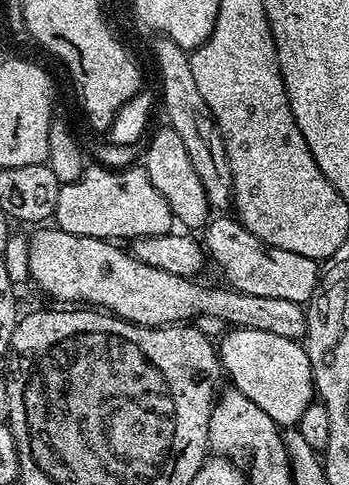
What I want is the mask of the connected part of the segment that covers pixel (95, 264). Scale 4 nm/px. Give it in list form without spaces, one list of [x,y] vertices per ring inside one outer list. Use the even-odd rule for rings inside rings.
[[[44,226],[41,232],[31,233],[29,239],[29,274],[31,283],[36,283],[42,291],[48,296],[53,296],[53,301],[64,302],[60,300],[72,300],[68,302],[83,302],[88,306],[95,306],[97,309],[103,310],[111,315],[119,316],[122,320],[129,320],[131,324],[142,324],[146,328],[158,328],[161,326],[171,326],[181,322],[195,321],[200,315],[214,315],[222,318],[225,326],[232,328],[249,328],[250,330],[266,330],[266,334],[278,334],[278,338],[290,338],[297,342],[303,341],[304,331],[306,330],[306,318],[308,317],[305,305],[295,304],[283,298],[262,298],[259,294],[242,294],[238,290],[227,286],[219,286],[220,288],[211,288],[208,284],[199,284],[201,281],[196,278],[179,276],[178,274],[166,274],[166,270],[158,270],[158,266],[146,266],[146,262],[142,262],[137,256],[132,255],[131,251],[124,252],[119,243],[110,240],[99,240],[98,238],[86,238],[78,234],[66,234],[66,230],[55,226]]]

